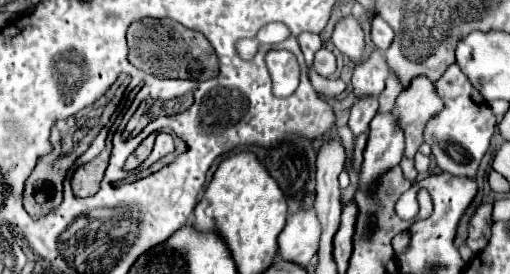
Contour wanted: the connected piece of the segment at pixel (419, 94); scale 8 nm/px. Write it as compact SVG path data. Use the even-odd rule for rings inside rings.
M416 76L396 98L394 114L406 132L406 156L412 158L424 144L426 124L442 110L442 98L434 92L434 82L428 76Z

